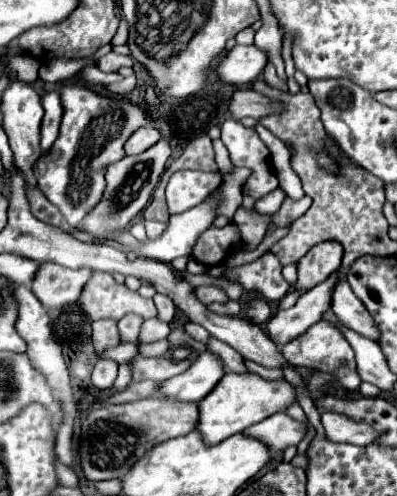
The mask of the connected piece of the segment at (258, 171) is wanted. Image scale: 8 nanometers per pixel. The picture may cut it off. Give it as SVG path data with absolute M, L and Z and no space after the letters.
M227 119L221 127L221 141L229 151L231 163L237 163L237 167L251 169L251 175L243 183L243 193L255 201L271 193L279 185L279 181L271 163L271 153L257 135L257 131L243 127L235 119Z

